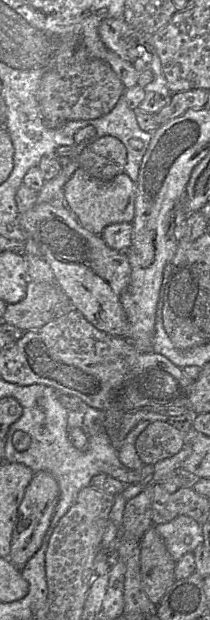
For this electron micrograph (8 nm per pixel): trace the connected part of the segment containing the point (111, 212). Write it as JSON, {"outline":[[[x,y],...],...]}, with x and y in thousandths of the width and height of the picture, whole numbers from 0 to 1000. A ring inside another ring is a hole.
{"outline":[[[371,271],[305,303],[305,324],[367,355],[452,379],[481,379],[505,365],[619,358],[643,345],[648,302],[590,277],[529,292],[481,292]]]}

